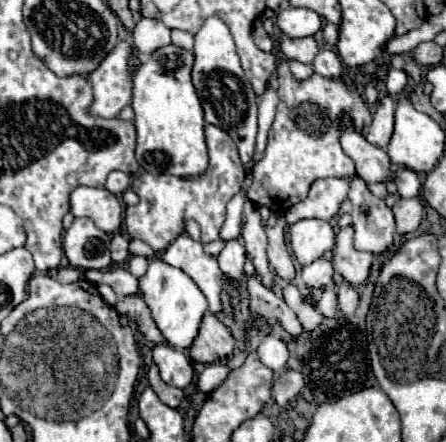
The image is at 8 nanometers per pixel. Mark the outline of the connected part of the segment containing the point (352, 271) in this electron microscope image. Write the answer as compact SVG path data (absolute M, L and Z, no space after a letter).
M353 227L339 229L333 249L333 267L349 281L351 285L363 285L369 277L373 255L367 251L357 251L353 247Z

